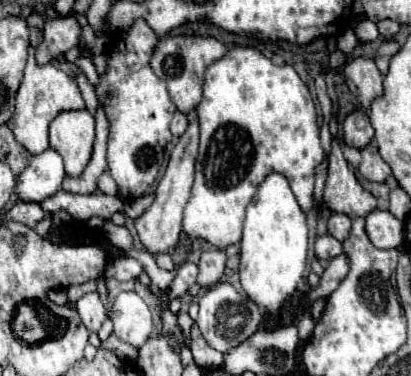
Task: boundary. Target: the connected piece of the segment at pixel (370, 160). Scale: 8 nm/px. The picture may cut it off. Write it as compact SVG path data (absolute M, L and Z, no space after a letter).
M368 144L366 148L362 148L362 162L358 166L358 172L370 182L384 182L392 174L390 166L382 160L374 144Z

